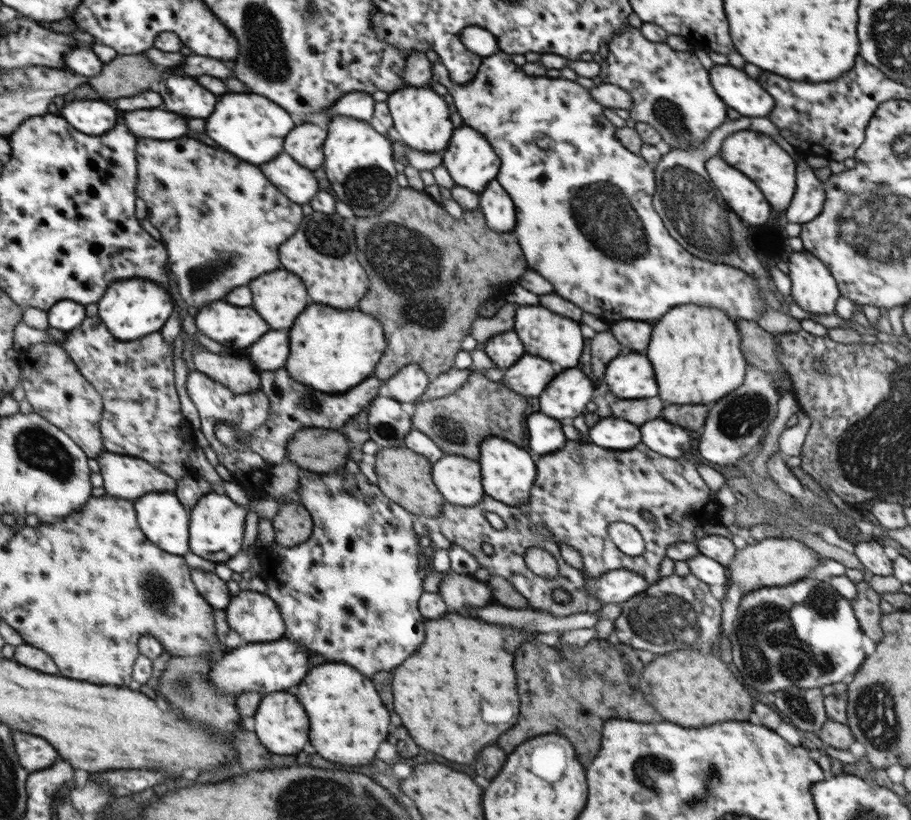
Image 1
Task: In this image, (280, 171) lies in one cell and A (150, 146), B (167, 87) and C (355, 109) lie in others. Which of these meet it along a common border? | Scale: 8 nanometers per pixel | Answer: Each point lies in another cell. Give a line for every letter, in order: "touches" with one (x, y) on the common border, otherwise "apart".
A: touches (276, 187)
B: apart
C: apart

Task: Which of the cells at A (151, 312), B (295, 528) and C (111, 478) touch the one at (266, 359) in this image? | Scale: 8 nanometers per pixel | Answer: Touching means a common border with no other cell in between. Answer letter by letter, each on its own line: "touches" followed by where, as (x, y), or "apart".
A: apart
B: apart
C: apart

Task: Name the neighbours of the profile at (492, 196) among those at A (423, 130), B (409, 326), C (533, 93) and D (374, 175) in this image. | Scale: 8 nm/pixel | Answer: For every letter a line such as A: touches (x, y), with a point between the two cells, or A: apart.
A: apart
B: touches (487, 226)
C: touches (511, 199)
D: apart

